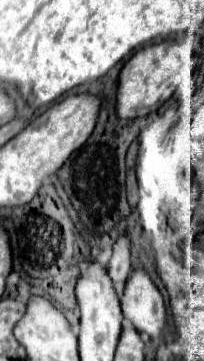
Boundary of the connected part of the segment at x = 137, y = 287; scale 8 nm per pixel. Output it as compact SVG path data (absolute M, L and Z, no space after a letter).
M132 268L124 292L122 292L122 312L144 336L156 338L166 330L166 308L162 294L156 284L142 268Z

